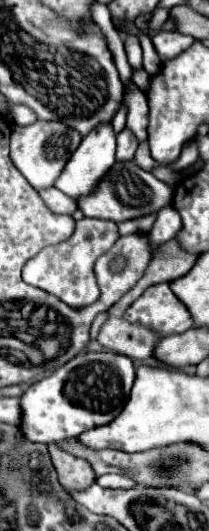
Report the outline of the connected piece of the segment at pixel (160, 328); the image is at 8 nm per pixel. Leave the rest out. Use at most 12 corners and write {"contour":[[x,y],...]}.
{"contour":[[167,283],[149,287],[123,315],[159,335],[193,319]]}

